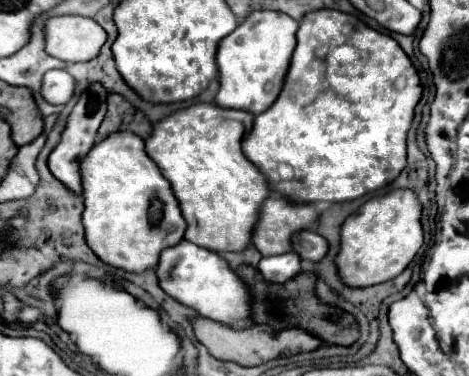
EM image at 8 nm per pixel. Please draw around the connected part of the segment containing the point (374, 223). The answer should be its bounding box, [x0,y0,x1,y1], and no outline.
[337,189,423,287]

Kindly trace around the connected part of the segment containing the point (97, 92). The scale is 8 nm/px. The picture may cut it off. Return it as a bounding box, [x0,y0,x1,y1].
[49,85,107,195]

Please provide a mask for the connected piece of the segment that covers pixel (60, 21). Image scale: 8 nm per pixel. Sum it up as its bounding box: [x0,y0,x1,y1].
[45,17,107,63]

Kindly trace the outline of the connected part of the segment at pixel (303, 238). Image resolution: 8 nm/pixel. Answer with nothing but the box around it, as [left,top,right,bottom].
[293,231,329,263]

